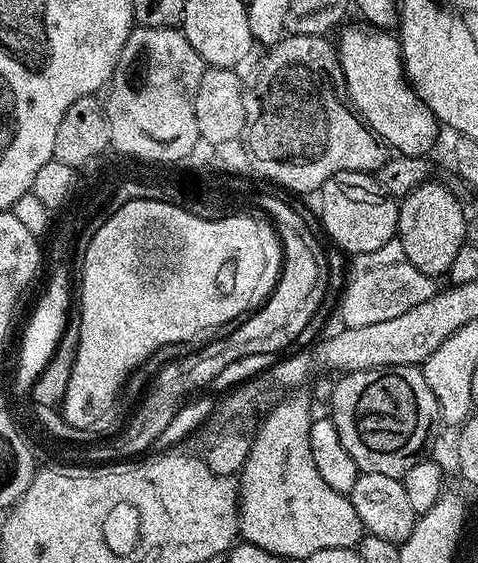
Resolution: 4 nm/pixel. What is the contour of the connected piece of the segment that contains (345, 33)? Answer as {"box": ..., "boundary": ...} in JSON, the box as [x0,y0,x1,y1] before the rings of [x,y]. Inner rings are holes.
{"box":[336,22,440,155],"boundary":[[[365,22],[357,23],[347,23],[337,33],[339,36],[336,39],[344,92],[349,103],[366,127],[397,155],[430,154],[438,140],[440,125],[434,111],[414,93],[406,79],[406,68],[402,65],[402,45],[398,43],[397,35]]]}

